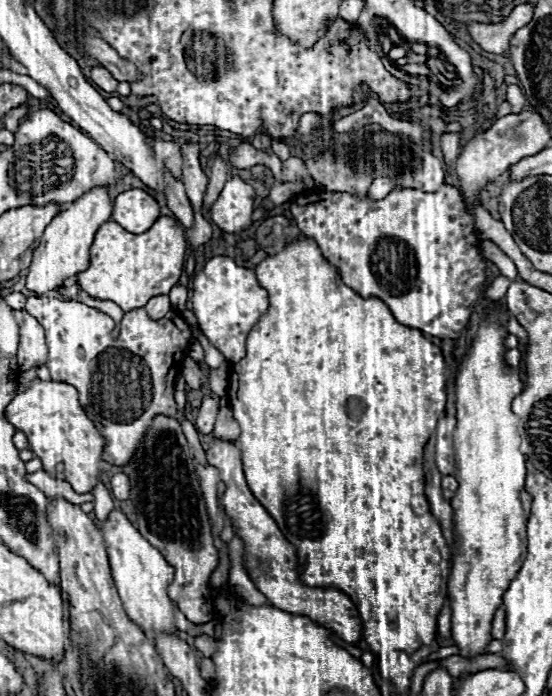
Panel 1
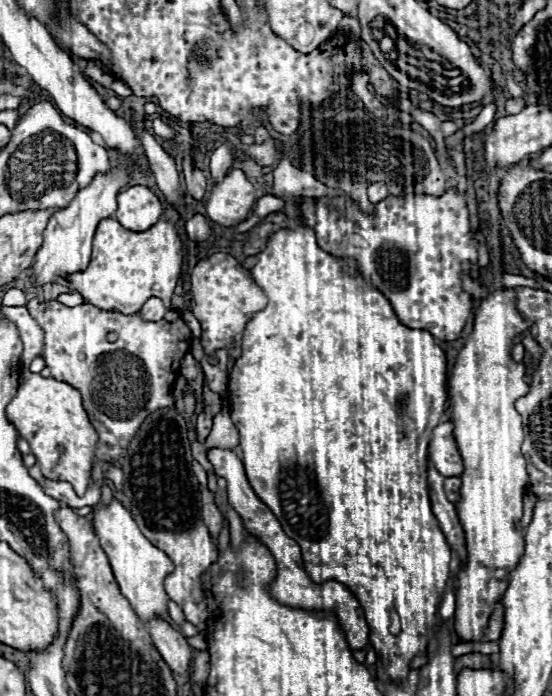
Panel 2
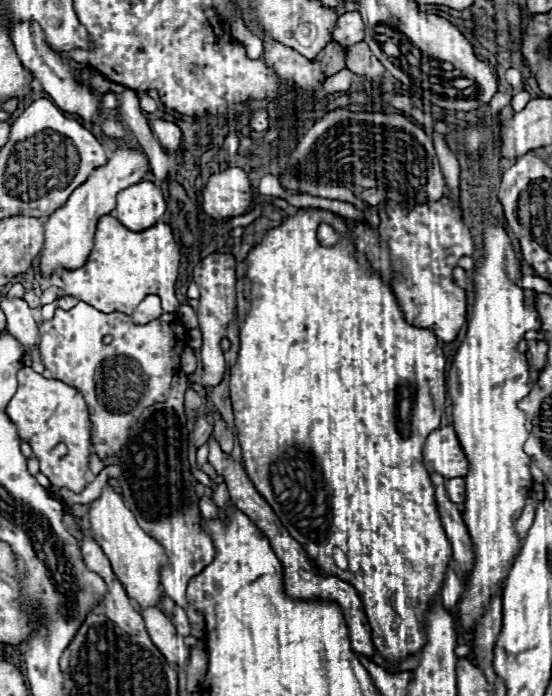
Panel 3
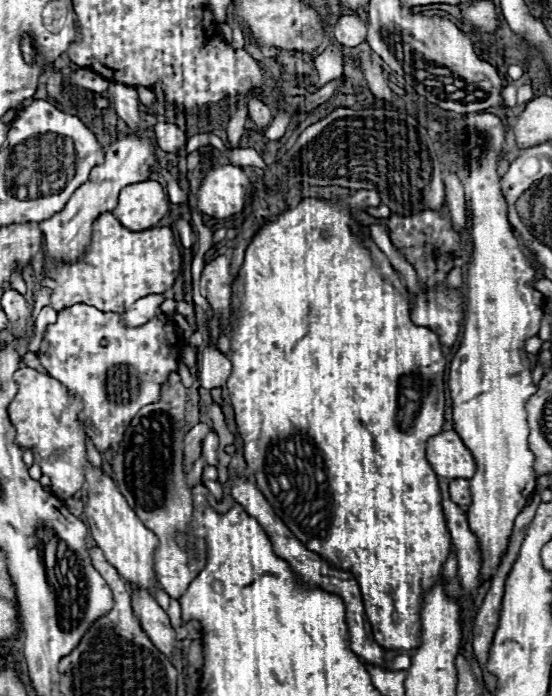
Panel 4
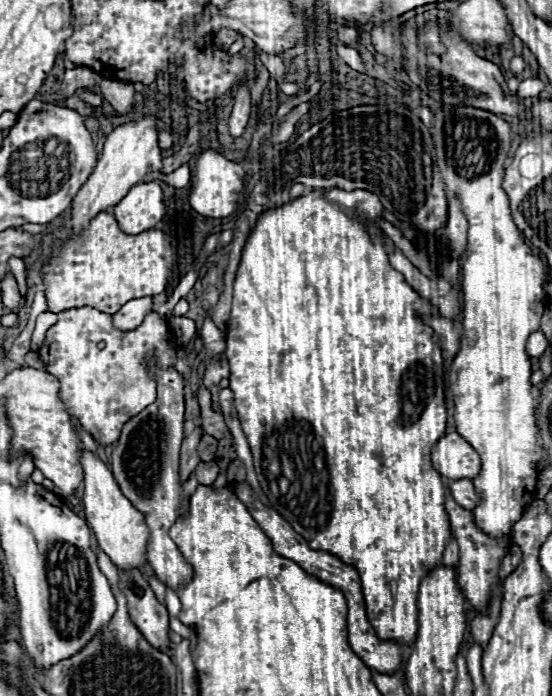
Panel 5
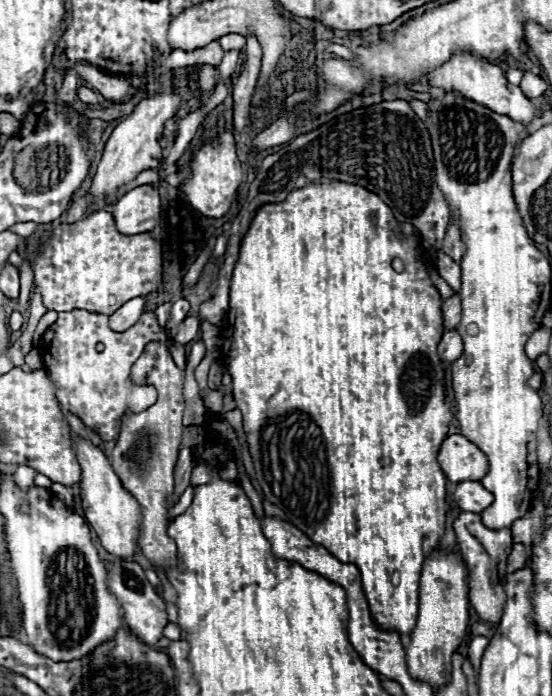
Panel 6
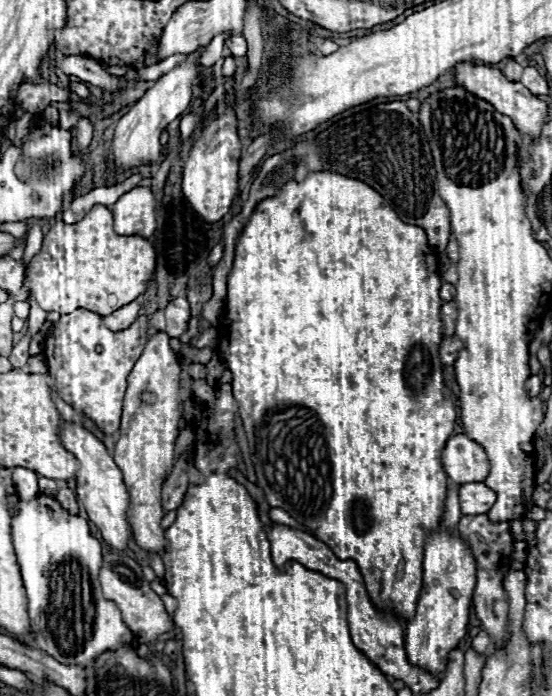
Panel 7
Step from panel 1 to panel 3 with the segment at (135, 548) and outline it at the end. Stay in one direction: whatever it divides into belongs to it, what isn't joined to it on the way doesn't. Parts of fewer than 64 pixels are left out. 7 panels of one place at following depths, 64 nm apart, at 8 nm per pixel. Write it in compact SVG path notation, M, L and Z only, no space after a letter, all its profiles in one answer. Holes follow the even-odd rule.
M106 484L102 490L102 496L90 504L88 520L90 520L94 540L98 540L98 544L102 546L104 554L108 556L108 560L112 564L114 574L124 584L128 596L132 600L136 600L140 608L156 606L160 600L160 594L162 594L158 572L160 572L162 564L166 564L166 556L162 552L162 546L138 526L134 514L126 508L122 496L118 492L114 492L114 488L110 484Z

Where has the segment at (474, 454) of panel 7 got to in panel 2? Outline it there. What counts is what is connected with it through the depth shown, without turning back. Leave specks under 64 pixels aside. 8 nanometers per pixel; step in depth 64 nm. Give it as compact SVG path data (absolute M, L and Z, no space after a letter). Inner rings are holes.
M452 422L438 424L432 430L432 440L428 446L428 456L434 462L436 470L448 478L448 476L460 476L464 472L462 456L458 452L454 434L452 434Z

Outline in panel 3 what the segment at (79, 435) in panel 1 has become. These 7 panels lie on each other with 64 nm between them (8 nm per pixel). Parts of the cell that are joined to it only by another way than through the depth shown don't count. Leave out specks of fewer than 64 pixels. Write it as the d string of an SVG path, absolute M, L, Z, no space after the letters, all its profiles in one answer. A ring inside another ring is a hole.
M24 366L18 370L18 392L7 406L7 415L16 424L20 440L32 446L40 462L40 472L50 478L52 486L82 492L90 456L90 420L82 394L60 380L44 378Z

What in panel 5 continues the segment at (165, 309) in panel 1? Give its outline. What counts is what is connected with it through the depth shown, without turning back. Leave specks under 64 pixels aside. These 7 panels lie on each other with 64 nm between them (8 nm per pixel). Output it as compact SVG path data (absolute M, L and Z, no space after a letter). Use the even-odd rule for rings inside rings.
M146 296L146 298L136 298L136 300L130 300L126 302L114 316L112 316L112 324L114 328L118 330L130 330L130 328L136 328L138 324L142 324L146 312L152 312L152 298Z

